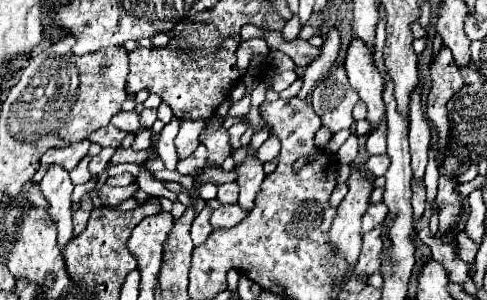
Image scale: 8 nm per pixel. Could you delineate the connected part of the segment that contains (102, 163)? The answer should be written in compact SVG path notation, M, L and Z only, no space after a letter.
M102 148L102 150L100 150L100 154L96 154L94 158L90 158L90 164L88 164L90 174L92 174L92 176L102 174L102 170L104 170L104 168L106 168L106 164L110 162L112 154L114 154L114 150L112 150L112 148Z

